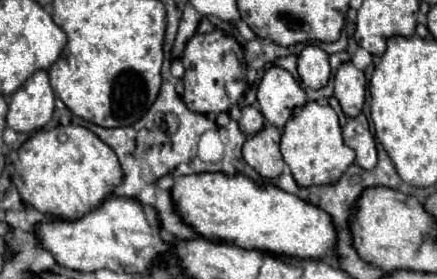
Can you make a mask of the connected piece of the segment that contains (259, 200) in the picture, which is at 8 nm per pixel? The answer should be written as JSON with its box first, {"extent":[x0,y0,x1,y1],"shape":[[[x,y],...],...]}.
{"extent":[170,173,336,259],"shape":[[[194,173],[174,177],[170,195],[182,223],[212,243],[232,243],[236,247],[294,255],[298,259],[324,259],[334,255],[336,233],[330,217],[322,209],[272,183],[258,183],[244,175]]]}

